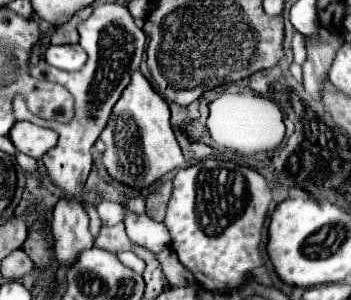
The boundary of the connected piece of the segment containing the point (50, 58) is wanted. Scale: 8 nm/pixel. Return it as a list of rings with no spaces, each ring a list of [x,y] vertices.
[[[64,44],[64,46],[50,46],[44,54],[46,62],[60,68],[60,70],[80,70],[86,64],[86,52],[80,44]]]

